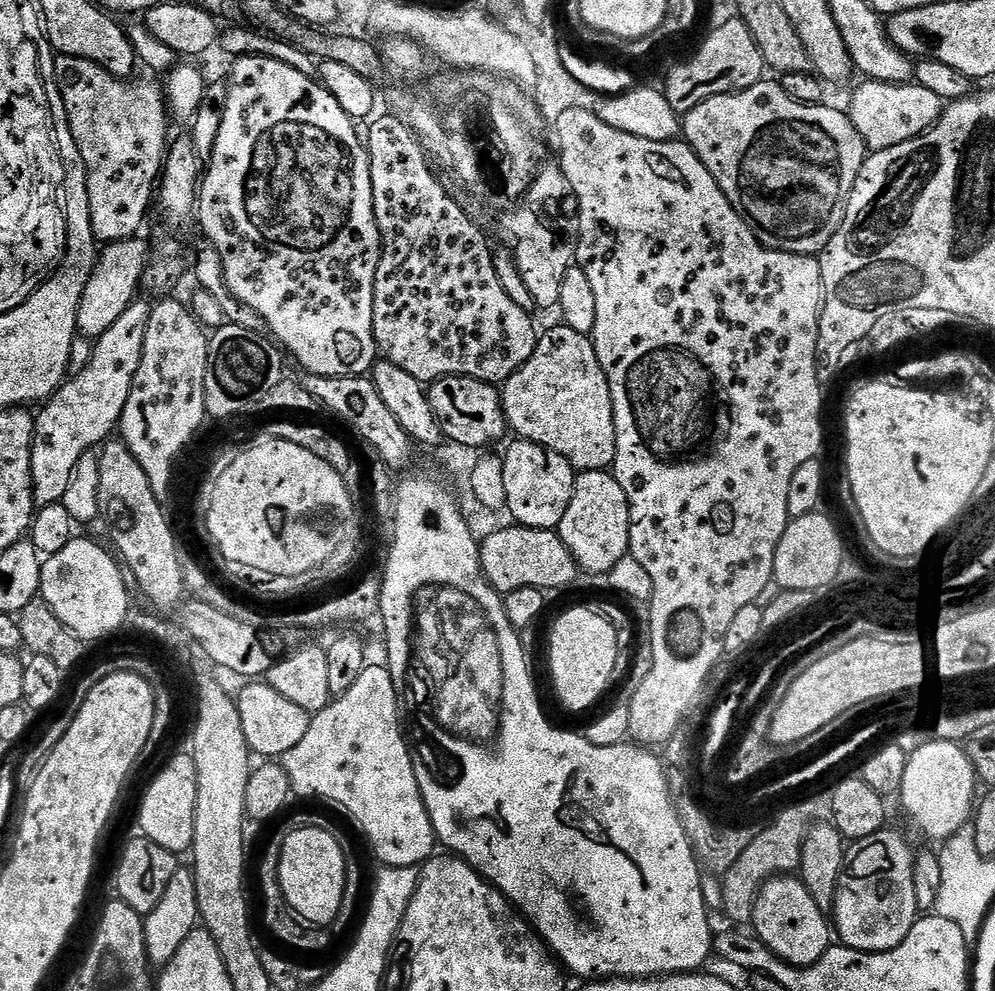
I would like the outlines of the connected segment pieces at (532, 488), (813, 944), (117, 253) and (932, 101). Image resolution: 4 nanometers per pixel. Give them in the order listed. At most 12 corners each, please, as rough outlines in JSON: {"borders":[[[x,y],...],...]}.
{"borders":[[[529,440],[503,453],[517,525],[559,529],[577,471]],[[775,875],[751,927],[767,951],[805,968],[834,928],[803,879]],[[150,244],[103,245],[78,306],[85,337],[106,334],[141,291]],[[867,79],[848,112],[869,153],[929,132],[946,107],[915,82]]]}

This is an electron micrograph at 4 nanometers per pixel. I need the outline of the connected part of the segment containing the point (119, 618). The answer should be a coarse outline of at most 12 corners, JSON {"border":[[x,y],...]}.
{"border":[[77,538],[41,566],[39,595],[86,642],[128,624],[117,557]]}

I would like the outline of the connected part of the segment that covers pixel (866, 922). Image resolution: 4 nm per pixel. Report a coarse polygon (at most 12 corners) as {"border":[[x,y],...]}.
{"border":[[891,830],[851,849],[843,947],[885,952],[918,919],[914,852]]}

